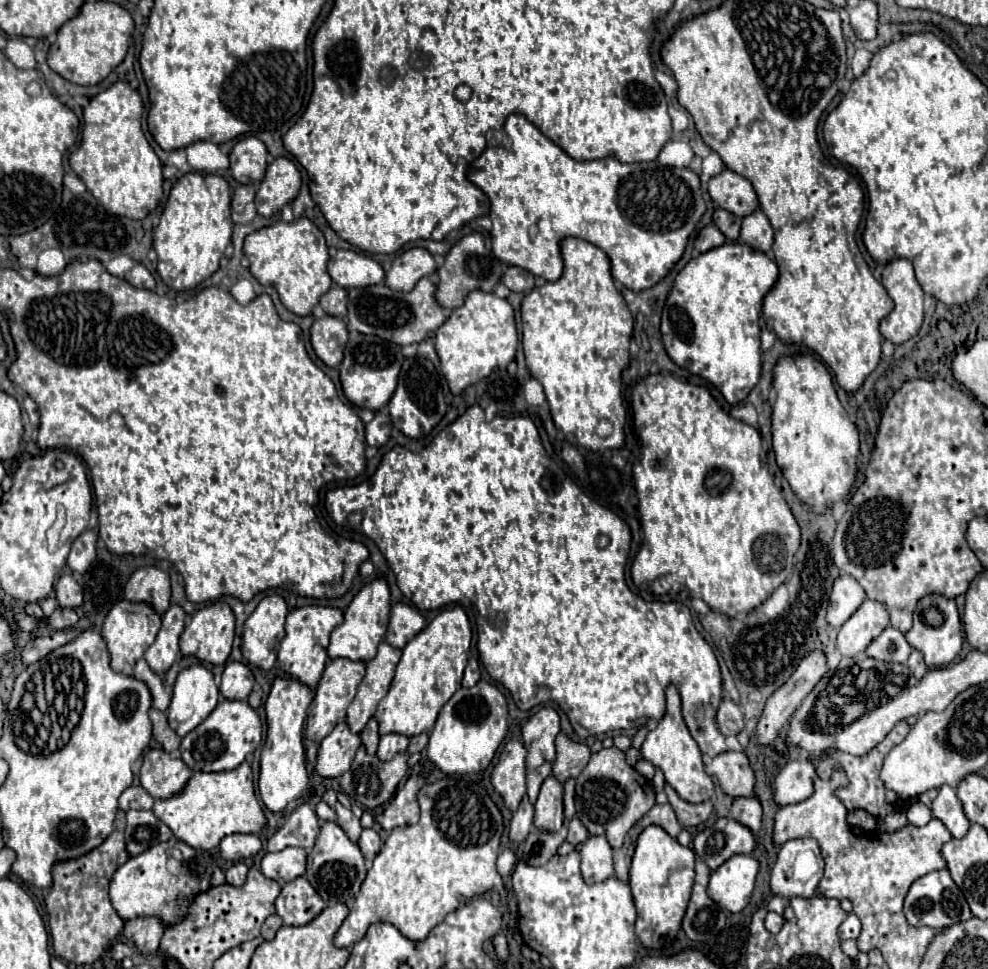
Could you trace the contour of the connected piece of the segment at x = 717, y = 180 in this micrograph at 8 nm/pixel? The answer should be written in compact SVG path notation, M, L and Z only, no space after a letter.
M725 169L721 175L711 177L709 195L717 207L741 219L759 209L759 199L753 185L729 169Z

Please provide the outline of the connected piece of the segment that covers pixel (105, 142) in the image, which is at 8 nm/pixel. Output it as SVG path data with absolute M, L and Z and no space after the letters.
M123 81L113 83L83 109L83 141L69 157L71 169L83 179L87 191L107 211L129 219L145 219L163 197L163 165L143 133L141 117L141 95Z

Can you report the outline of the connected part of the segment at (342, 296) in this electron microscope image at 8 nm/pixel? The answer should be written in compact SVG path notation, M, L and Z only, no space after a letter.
M333 285L323 297L321 297L321 303L325 313L329 315L335 315L335 317L345 317L347 315L347 289L339 287L339 285Z

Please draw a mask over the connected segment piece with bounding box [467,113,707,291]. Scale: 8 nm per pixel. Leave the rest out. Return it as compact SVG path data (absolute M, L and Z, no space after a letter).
M519 113L507 117L505 133L511 139L511 147L487 147L467 171L467 177L491 199L491 245L499 261L531 271L537 277L541 275L547 281L557 281L563 275L561 241L579 237L609 255L615 281L631 291L643 291L655 287L659 279L665 279L683 257L689 237L707 211L701 181L691 169L663 167L657 161L621 163L615 157L577 161Z

